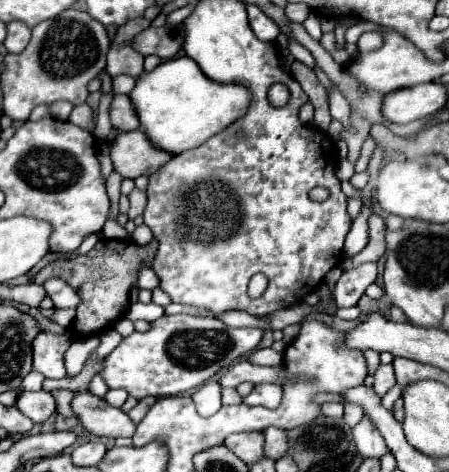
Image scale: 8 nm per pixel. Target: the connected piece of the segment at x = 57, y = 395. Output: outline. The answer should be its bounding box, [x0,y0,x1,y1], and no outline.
[52,389,74,417]

